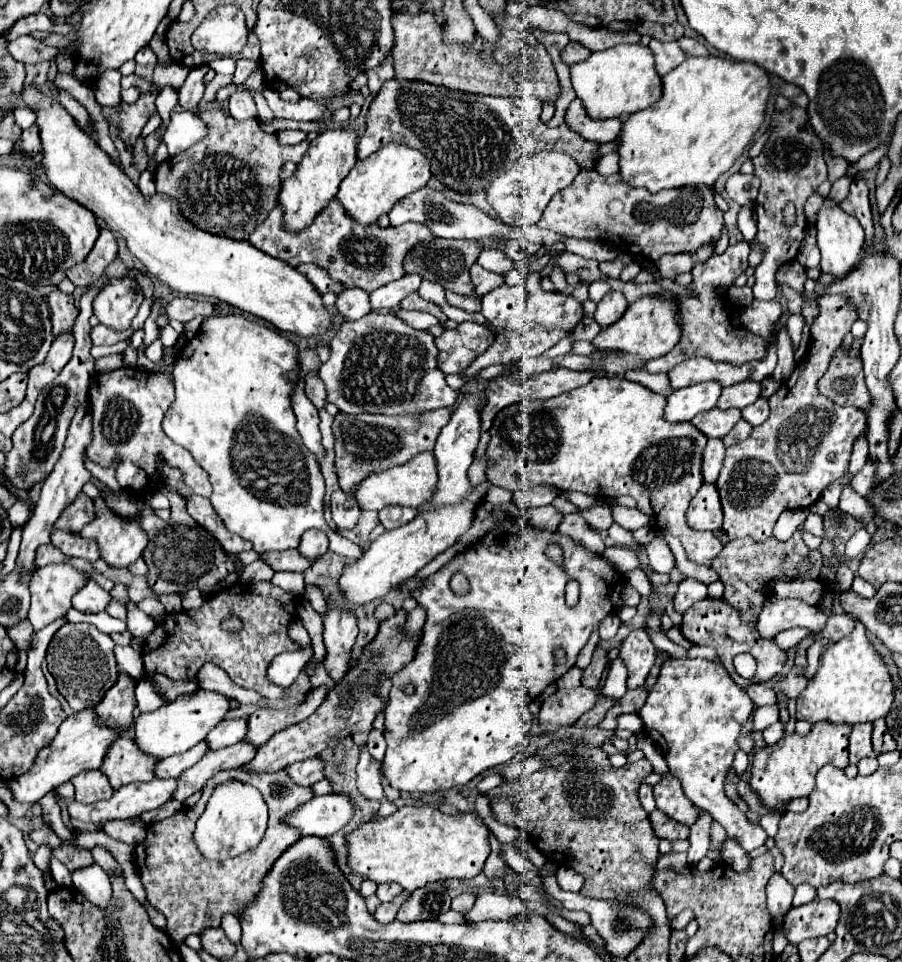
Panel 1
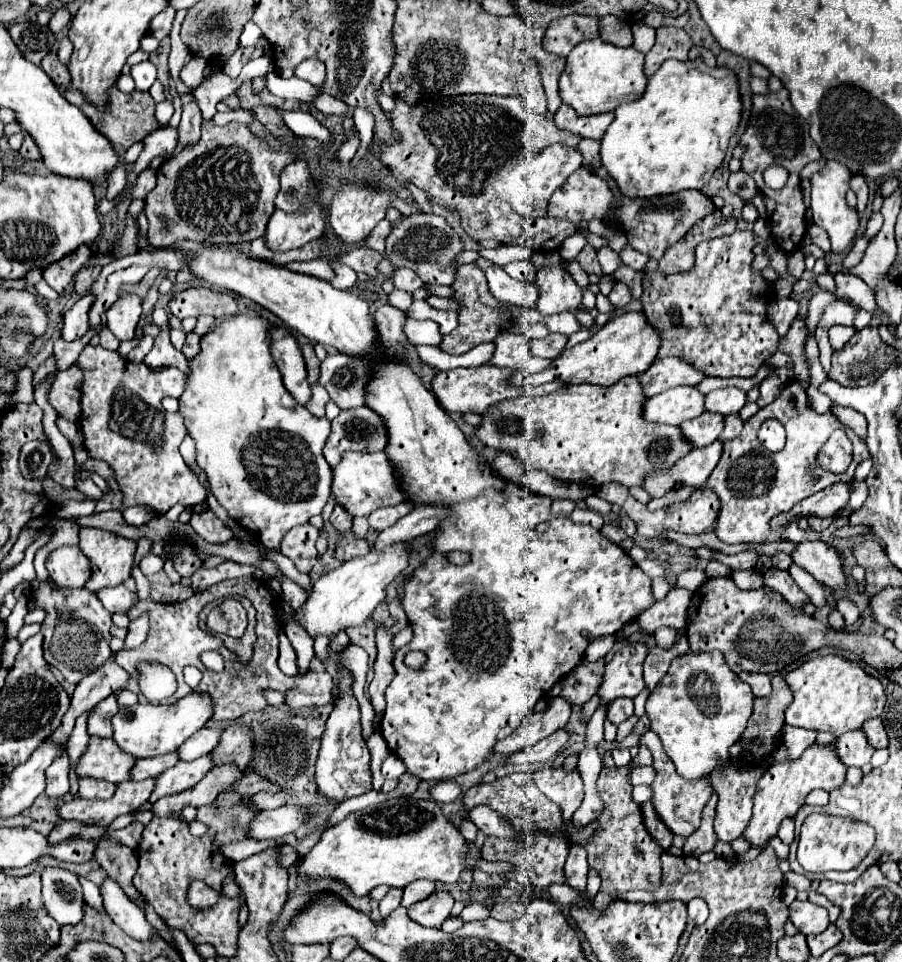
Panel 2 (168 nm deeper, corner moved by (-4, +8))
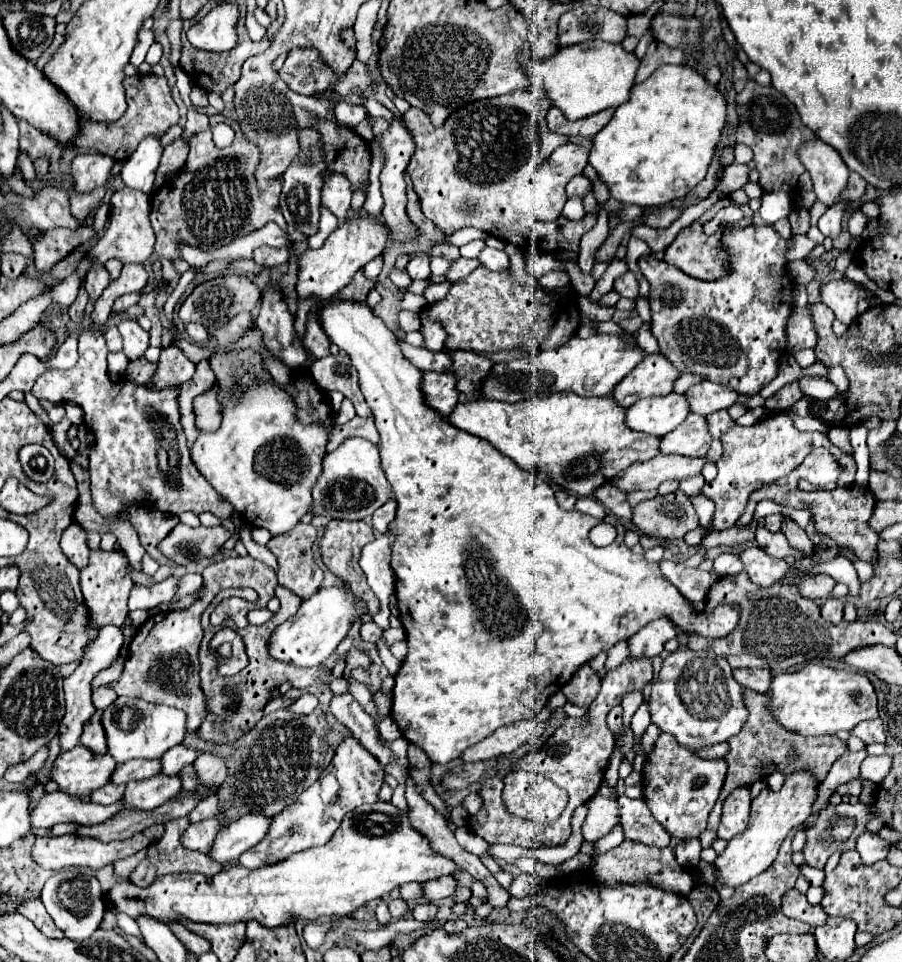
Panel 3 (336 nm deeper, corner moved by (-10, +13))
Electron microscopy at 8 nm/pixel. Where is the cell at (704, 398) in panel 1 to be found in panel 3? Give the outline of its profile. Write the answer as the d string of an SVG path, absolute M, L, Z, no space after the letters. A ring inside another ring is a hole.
M667 394L659 398L643 398L635 402L625 414L625 426L635 432L651 436L665 436L677 428L689 414L683 394Z

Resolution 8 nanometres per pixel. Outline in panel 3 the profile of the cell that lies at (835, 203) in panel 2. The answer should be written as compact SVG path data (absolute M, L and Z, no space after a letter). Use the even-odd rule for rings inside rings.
M815 138L811 142L805 142L797 150L797 156L805 170L811 174L813 192L817 194L817 200L825 202L827 206L833 206L833 202L843 192L843 186L847 184L849 176L849 170L841 160L839 152L833 146L823 144L819 138Z

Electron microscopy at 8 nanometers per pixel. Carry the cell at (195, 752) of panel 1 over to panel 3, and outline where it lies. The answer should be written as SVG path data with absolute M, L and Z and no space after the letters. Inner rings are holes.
M131 760L125 764L117 764L111 780L115 784L127 784L131 780L145 780L159 774L159 760Z

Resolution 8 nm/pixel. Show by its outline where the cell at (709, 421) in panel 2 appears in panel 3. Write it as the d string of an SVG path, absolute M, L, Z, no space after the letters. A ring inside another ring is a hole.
M691 414L685 418L685 422L681 422L675 430L671 430L661 438L659 452L701 458L705 456L703 452L709 448L709 444L711 444L711 436L707 434L705 418L699 414Z

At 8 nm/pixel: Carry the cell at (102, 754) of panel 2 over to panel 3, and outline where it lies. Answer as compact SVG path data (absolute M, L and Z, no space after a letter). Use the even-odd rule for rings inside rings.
M77 744L71 750L63 750L55 758L49 778L57 782L61 792L73 798L85 798L93 790L111 782L115 766L117 762L109 754L97 756Z

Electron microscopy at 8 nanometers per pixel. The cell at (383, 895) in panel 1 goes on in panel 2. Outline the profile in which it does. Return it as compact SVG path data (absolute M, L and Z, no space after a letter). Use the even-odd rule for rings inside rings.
M389 887L387 895L385 895L385 897L381 899L381 903L379 903L379 911L381 911L383 917L387 917L393 909L399 907L401 895L403 895L403 889L399 889L399 887Z

